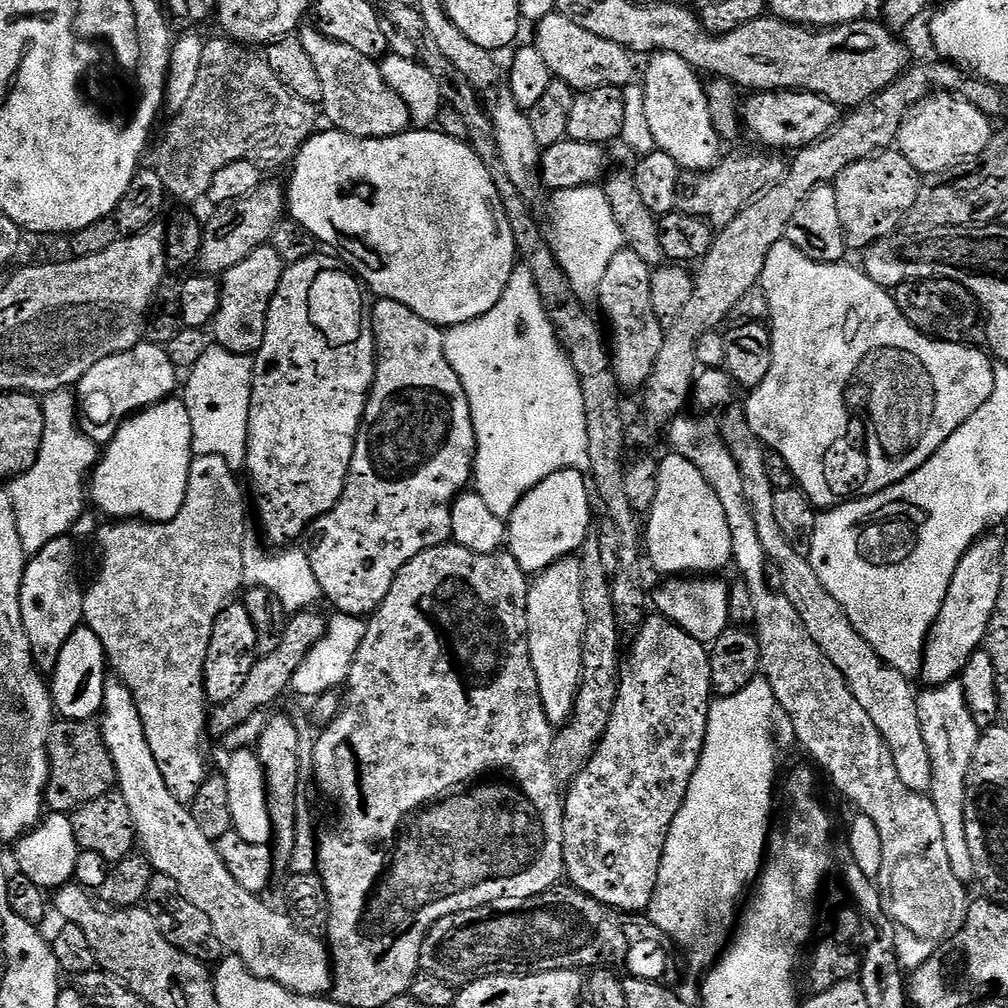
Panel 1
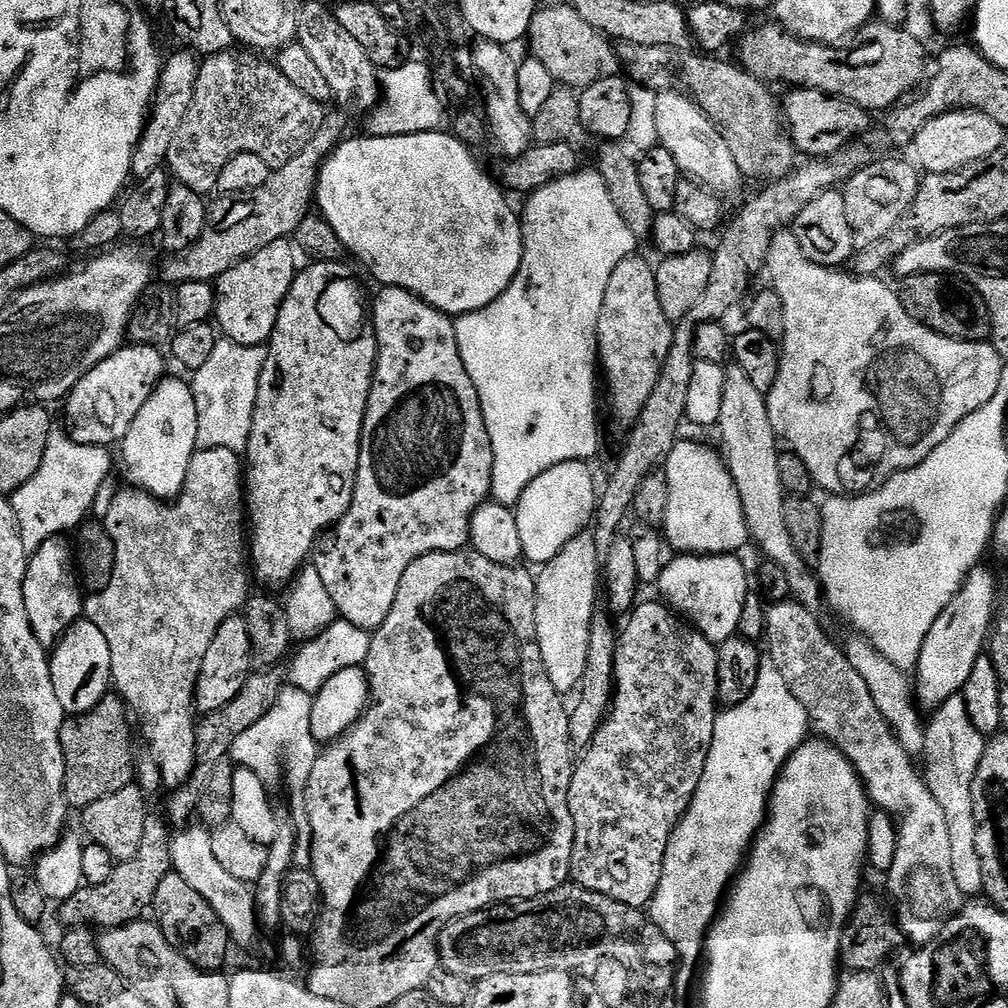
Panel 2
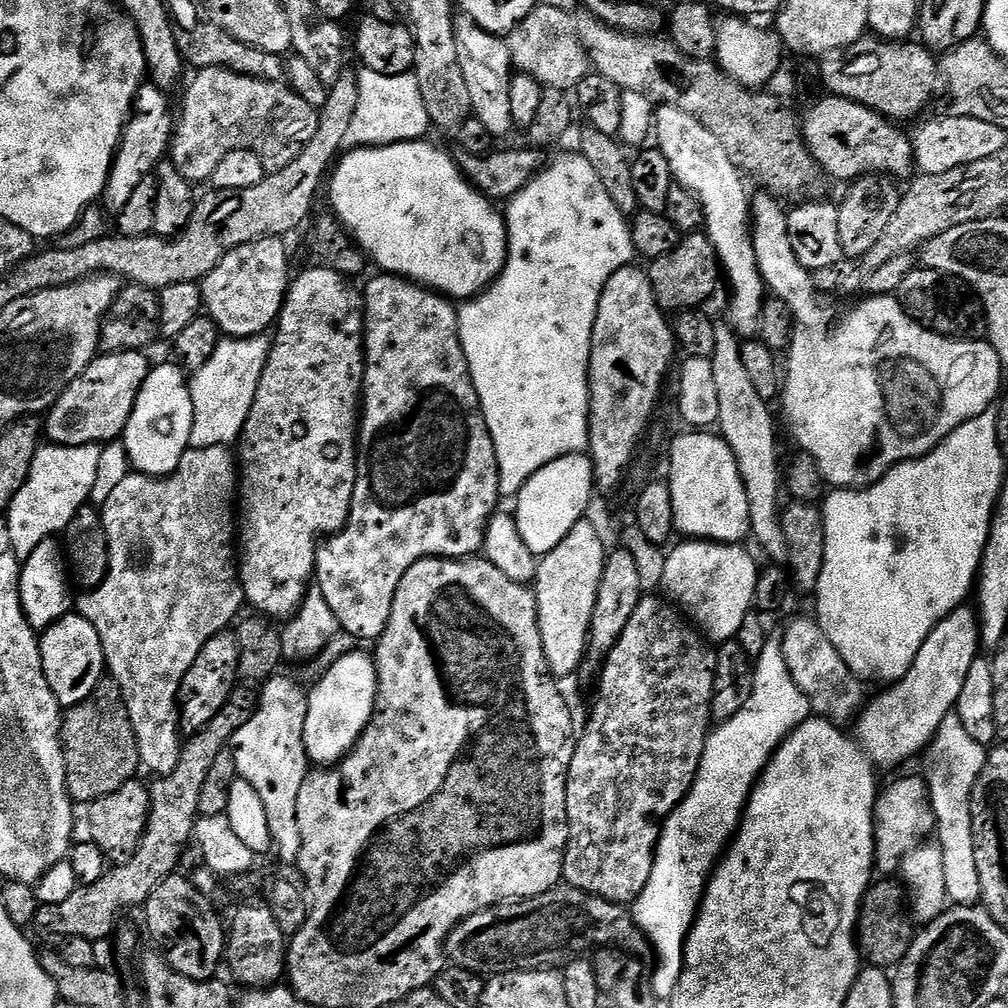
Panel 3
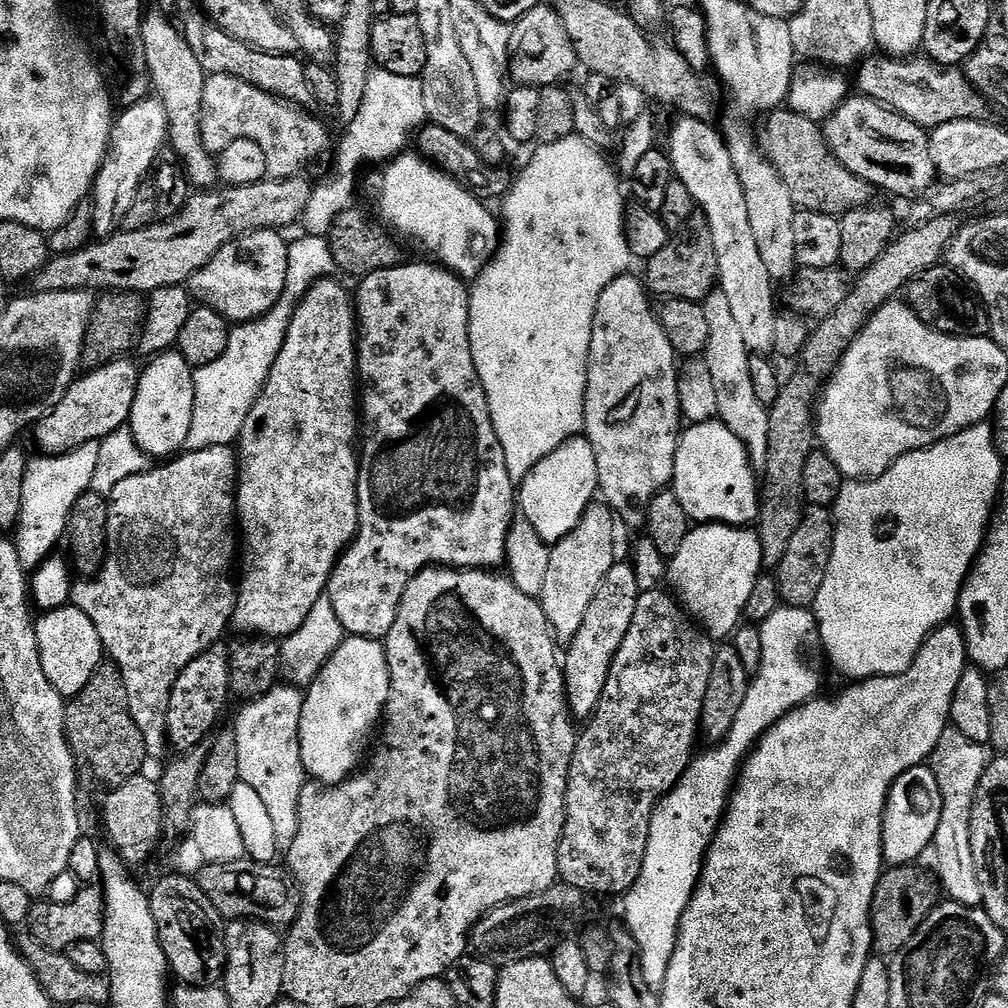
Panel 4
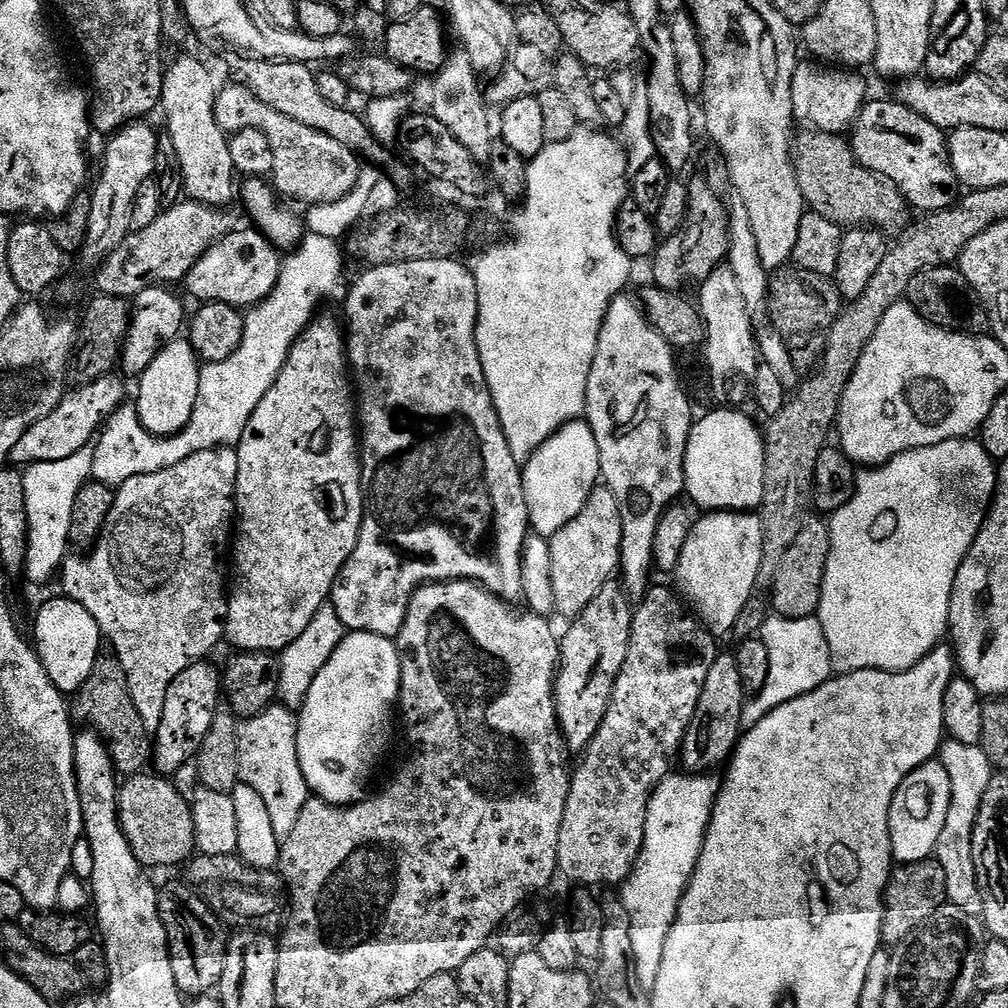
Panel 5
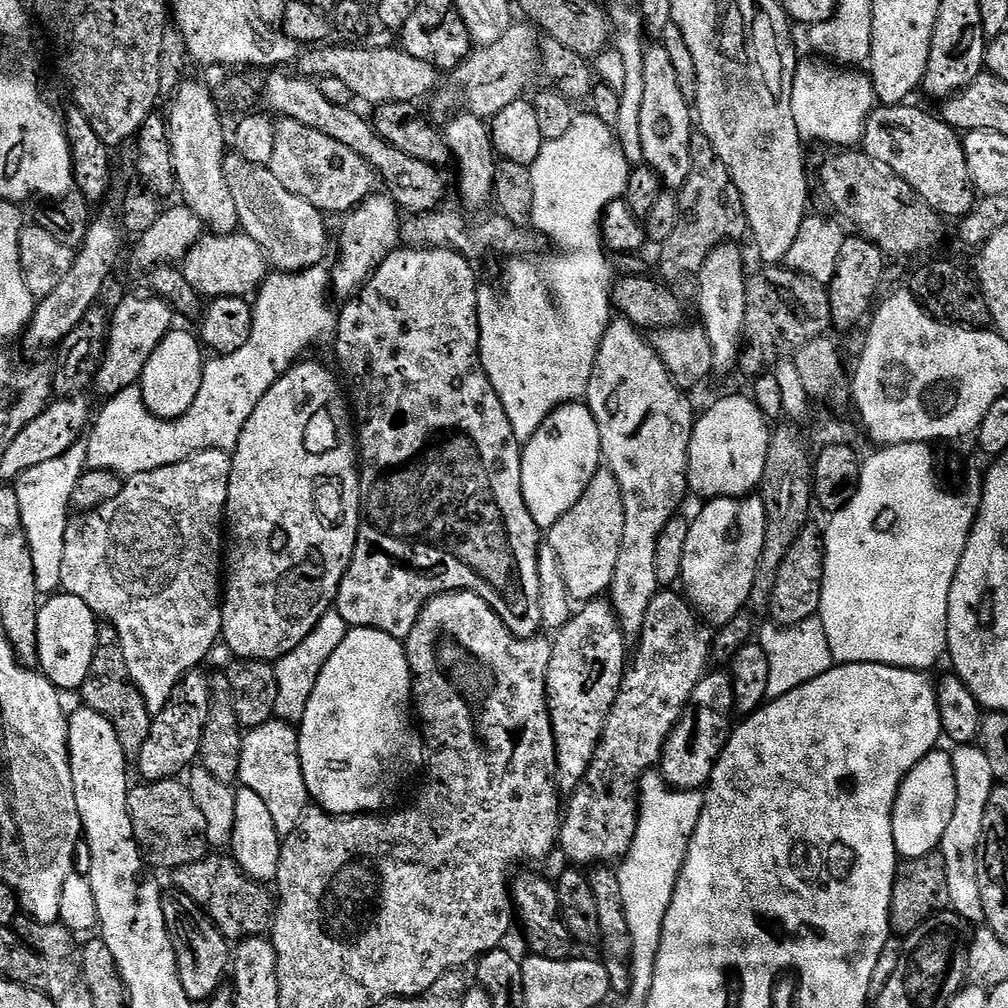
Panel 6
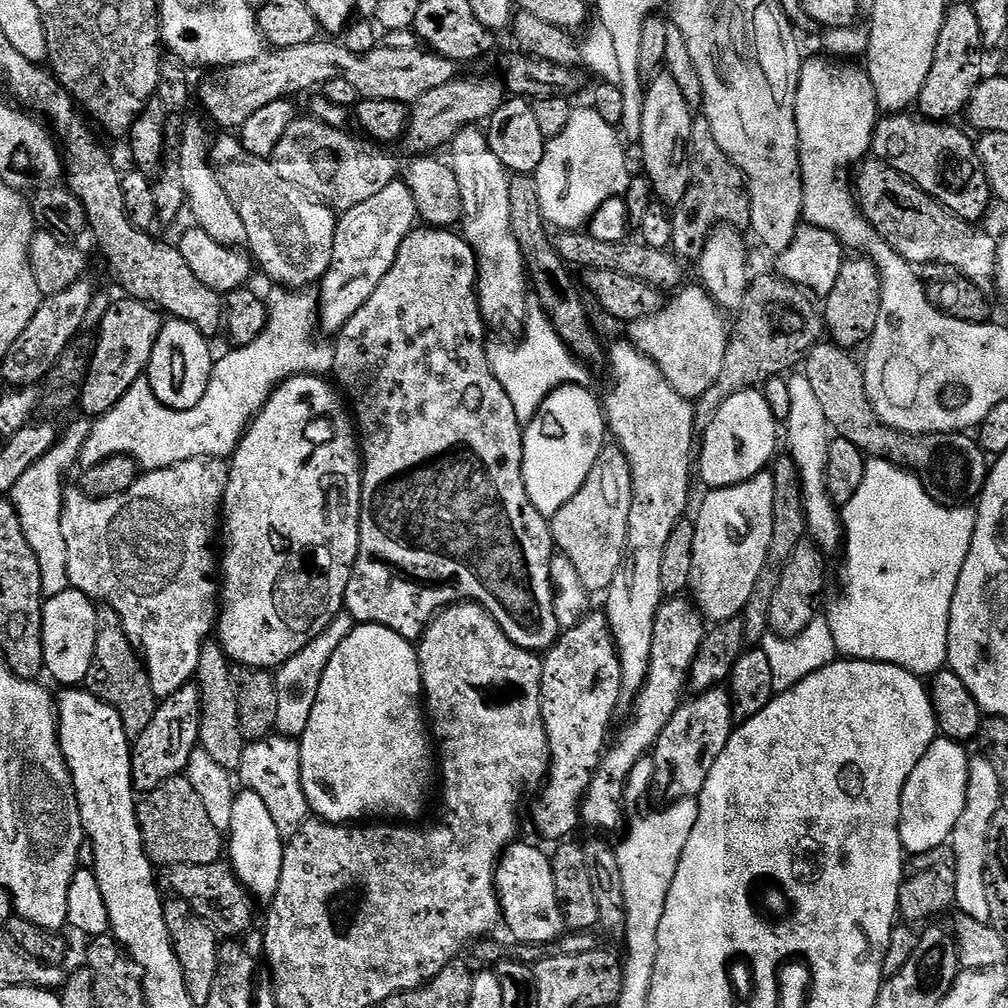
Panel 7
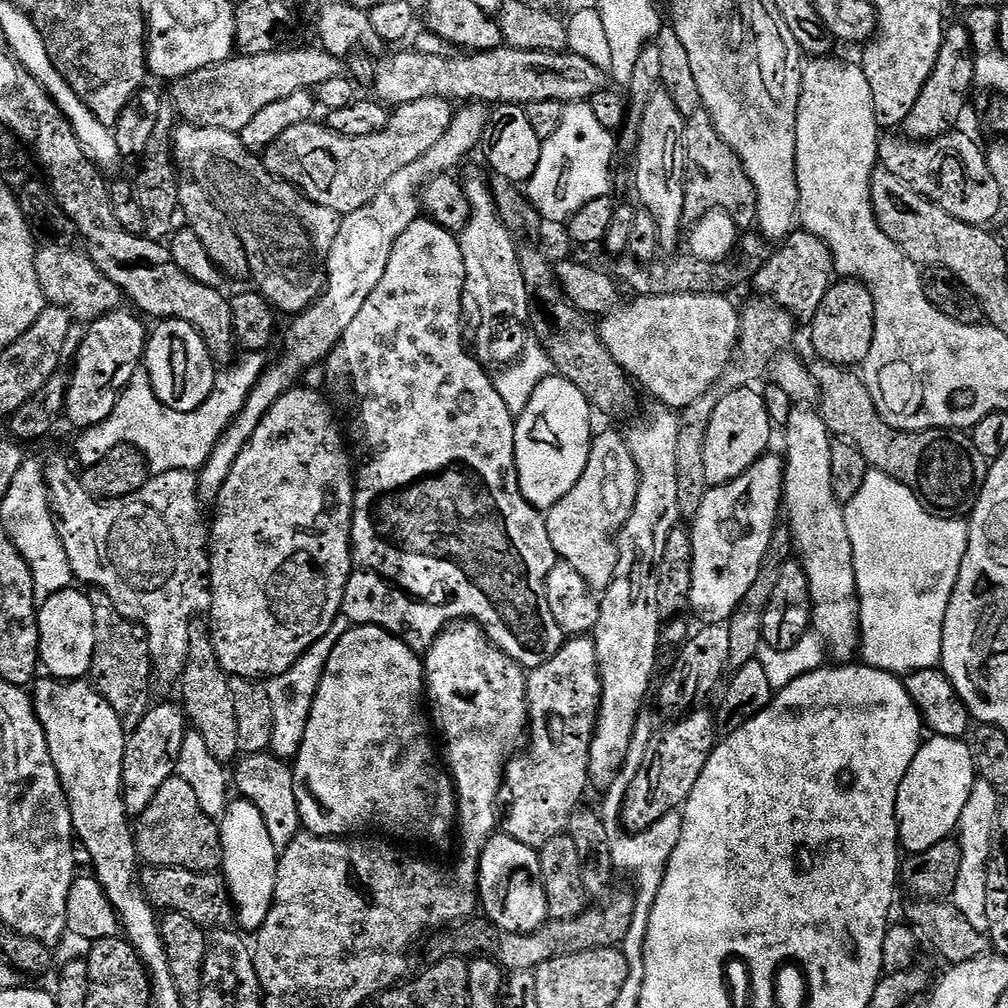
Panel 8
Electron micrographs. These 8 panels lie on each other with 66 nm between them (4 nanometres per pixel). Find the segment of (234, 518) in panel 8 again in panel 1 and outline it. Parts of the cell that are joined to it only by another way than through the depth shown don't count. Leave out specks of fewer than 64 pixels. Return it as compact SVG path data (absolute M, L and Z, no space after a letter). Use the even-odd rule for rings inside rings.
M313 254L308 256L305 260L298 261L297 264L287 265L282 274L282 282L280 283L280 289L274 294L274 298L270 302L268 307L268 321L266 322L266 330L264 331L264 337L262 338L262 346L260 351L255 353L254 367L252 370L252 397L250 398L250 422L248 423L248 459L246 461L246 473L248 472L248 480L252 483L252 492L256 495L256 512L260 515L260 524L264 527L263 535L268 535L267 543L272 546L288 546L296 540L305 531L306 533L311 529L312 523L316 521L319 516L325 516L327 512L337 504L342 498L344 493L344 487L348 481L348 471L352 465L352 459L354 458L354 446L356 445L356 439L360 433L360 426L364 422L364 411L368 405L368 393L372 390L372 383L376 377L376 336L372 333L372 317L366 314L366 304L364 308L364 296L366 297L365 289L362 287L361 281L357 279L355 275L343 263L340 264L335 260L337 257L332 256L320 256L320 254Z

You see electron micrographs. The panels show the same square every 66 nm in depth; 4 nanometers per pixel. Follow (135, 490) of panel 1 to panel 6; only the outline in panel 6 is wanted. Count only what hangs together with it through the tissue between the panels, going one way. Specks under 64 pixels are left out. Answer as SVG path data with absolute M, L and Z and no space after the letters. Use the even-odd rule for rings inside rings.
M179 330L168 332L154 354L150 354L150 362L146 362L140 375L138 387L144 394L144 404L161 420L177 420L190 410L194 401L200 399L206 356L203 356L201 341L193 333L192 336Z

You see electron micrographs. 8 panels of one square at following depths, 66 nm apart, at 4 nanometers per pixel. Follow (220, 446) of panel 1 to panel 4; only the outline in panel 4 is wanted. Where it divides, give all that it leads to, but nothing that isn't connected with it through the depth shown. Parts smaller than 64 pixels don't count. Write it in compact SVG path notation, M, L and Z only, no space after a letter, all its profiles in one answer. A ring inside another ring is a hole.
M301 235L301 240L292 240L288 245L288 269L286 270L286 286L280 296L279 302L264 316L256 320L249 320L247 324L235 325L229 331L228 345L222 354L214 362L198 369L194 375L194 414L190 422L190 434L186 438L184 448L190 452L206 450L214 446L235 445L240 439L240 431L246 422L246 414L254 406L254 402L260 397L260 391L264 388L266 378L274 366L274 358L282 350L282 342L286 338L286 330L290 330L290 322L294 318L294 310L301 298L309 292L320 280L327 280L337 271L334 254L331 253L329 241L323 236Z

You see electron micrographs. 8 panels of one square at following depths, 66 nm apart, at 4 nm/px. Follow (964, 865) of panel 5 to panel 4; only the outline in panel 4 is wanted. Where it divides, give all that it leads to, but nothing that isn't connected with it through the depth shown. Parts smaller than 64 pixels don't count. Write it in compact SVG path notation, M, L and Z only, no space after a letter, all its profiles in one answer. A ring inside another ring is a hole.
M950 726L944 731L942 738L938 738L938 746L930 757L932 773L934 778L938 778L938 790L942 790L942 822L938 822L934 841L938 883L951 903L965 904L971 908L981 907L984 902L982 886L978 882L978 870L974 866L970 818L978 782L988 768L990 752L987 751L989 749L985 745L970 741L965 734Z

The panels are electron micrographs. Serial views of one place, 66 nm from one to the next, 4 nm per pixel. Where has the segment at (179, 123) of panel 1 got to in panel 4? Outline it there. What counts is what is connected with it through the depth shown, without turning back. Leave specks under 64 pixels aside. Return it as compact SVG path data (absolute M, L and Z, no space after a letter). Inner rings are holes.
M230 74L208 76L202 90L202 106L200 107L200 133L206 150L219 154L238 139L250 139L262 148L266 156L268 176L274 180L289 180L305 171L307 164L312 164L328 148L328 132L320 120L315 120L303 107L289 104L276 96L266 94L266 90L258 90L258 86L250 86L250 82L242 82L242 78L230 78Z

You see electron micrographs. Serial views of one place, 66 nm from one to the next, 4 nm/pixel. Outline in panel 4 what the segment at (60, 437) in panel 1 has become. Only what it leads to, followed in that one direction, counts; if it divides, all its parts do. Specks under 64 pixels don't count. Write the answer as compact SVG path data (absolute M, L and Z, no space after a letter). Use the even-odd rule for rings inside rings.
M99 443L87 444L73 452L67 452L61 456L37 455L35 458L29 459L26 466L26 474L22 482L22 514L20 522L14 529L14 543L16 553L22 562L25 570L35 570L39 568L43 560L47 560L49 556L57 551L56 543L65 539L67 530L67 522L71 516L71 510L78 498L82 497L84 492L89 491L92 487L92 479L94 478L94 470L98 467L98 450Z

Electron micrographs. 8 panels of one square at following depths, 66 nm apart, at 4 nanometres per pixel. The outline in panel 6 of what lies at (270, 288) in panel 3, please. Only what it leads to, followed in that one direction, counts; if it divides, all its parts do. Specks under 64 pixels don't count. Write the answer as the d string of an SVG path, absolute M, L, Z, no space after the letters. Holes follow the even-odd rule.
M237 230L230 236L205 234L198 243L184 255L182 271L186 282L194 286L201 298L217 296L251 297L269 275L270 265L264 257L264 251L254 242L254 238L245 236Z

